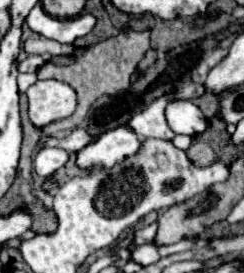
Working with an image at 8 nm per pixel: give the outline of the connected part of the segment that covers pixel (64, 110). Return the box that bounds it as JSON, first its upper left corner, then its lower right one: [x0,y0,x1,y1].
[27,81,75,127]

